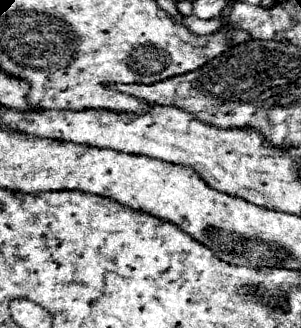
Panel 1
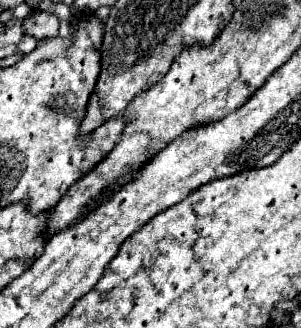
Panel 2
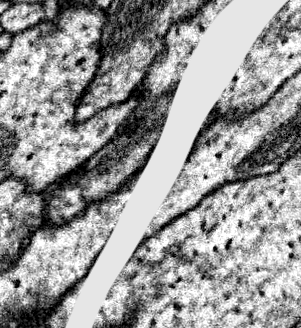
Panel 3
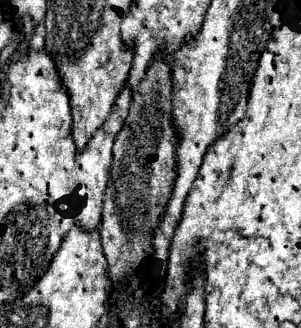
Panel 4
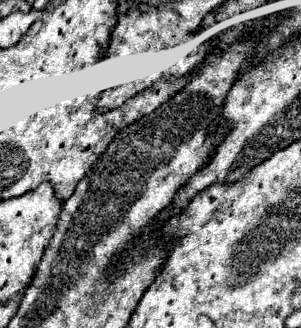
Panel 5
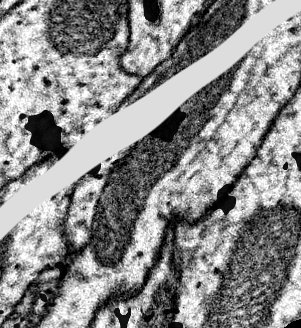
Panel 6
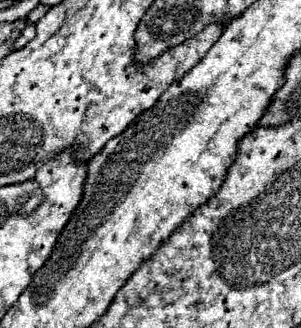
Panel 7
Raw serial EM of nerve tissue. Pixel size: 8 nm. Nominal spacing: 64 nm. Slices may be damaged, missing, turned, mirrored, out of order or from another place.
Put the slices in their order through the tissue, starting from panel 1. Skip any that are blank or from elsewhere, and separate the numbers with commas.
1, 2, 3, 4, 5, 6, 7

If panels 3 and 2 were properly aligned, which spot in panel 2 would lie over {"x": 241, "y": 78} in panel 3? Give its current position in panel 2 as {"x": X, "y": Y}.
{"x": 226, "y": 68}

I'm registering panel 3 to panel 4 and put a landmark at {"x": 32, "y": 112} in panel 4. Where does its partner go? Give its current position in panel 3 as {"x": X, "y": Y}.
{"x": 61, "y": 47}

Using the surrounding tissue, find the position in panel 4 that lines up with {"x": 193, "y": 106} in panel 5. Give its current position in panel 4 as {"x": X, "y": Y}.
{"x": 156, "y": 82}

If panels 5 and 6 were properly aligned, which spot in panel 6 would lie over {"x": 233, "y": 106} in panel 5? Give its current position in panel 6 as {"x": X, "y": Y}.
{"x": 124, "y": 284}

